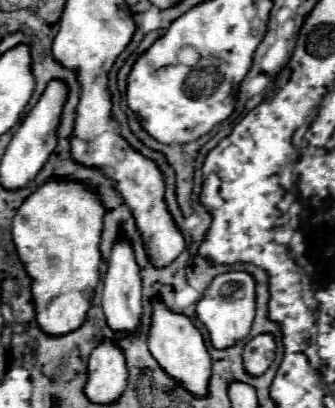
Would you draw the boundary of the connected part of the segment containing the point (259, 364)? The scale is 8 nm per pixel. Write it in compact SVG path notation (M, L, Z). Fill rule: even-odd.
M259 334L259 336L251 338L251 342L247 342L247 346L245 346L243 358L245 358L245 370L251 376L263 374L275 360L275 336Z

